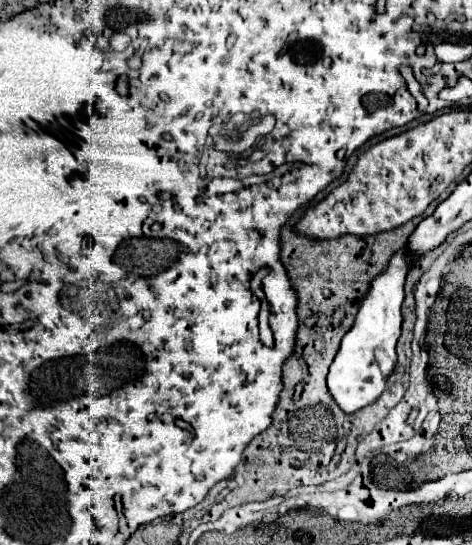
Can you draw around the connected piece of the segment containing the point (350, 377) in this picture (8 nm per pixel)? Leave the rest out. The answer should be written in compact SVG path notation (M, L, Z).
M401 248L395 252L389 260L387 270L383 270L369 286L369 292L361 298L359 302L359 312L357 318L351 326L351 330L343 336L341 348L329 368L327 376L327 386L335 402L345 410L345 412L355 412L371 402L375 402L381 392L385 390L385 376L381 374L379 366L375 364L373 350L377 346L385 348L385 352L391 356L391 360L397 358L395 354L395 344L401 334L401 304L403 304L403 286L407 272L411 268L411 256L407 248Z

